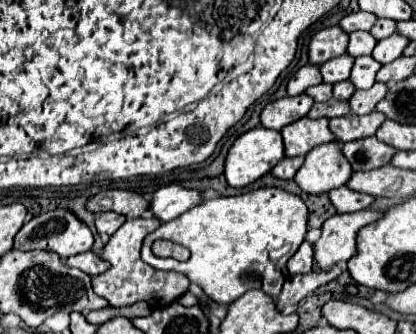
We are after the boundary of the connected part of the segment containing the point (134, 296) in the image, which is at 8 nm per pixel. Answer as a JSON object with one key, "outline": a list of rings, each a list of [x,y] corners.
{"outline":[[[137,217],[137,219],[127,219],[121,229],[111,235],[109,243],[103,247],[101,259],[109,261],[111,267],[109,271],[93,277],[93,291],[109,301],[113,307],[127,307],[137,301],[147,301],[151,303],[153,309],[163,309],[171,305],[175,299],[179,299],[183,293],[189,289],[189,279],[183,273],[175,271],[157,271],[151,265],[143,263],[141,259],[141,245],[143,239],[159,227],[159,219],[155,217]]]}

